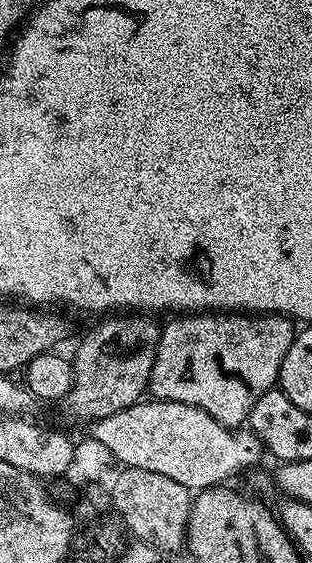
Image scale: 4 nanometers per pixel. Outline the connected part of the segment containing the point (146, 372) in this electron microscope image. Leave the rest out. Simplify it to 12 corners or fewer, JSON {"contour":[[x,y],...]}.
{"contour":[[115,313],[76,345],[73,418],[144,398],[161,330]]}

